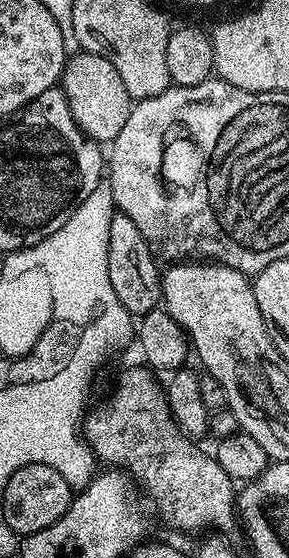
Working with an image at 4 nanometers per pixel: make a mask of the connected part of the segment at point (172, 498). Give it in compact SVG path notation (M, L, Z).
M140 365L141 367L129 367L121 376L117 379L117 384L113 387L113 392L94 409L93 412L90 410L88 414L84 416L83 419L83 438L86 443L89 444L89 448L94 453L94 456L98 460L101 459L113 469L120 469L128 473L136 482L139 487L149 494L148 502L151 504L153 502L153 507L155 510L161 514L161 519L165 523L170 523L177 531L205 531L208 527L229 527L233 523L233 515L235 519L235 483L234 480L230 479L227 473L223 473L223 469L217 463L216 458L212 454L204 455L199 448L196 447L194 440L186 436L185 432L177 426L177 422L174 421L173 415L169 412L169 396L167 394L166 388L163 386L161 388L161 383L156 379L158 376L154 374L148 366Z

